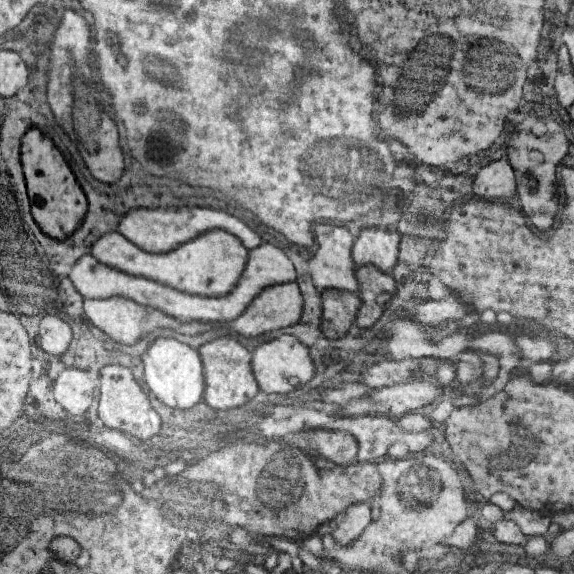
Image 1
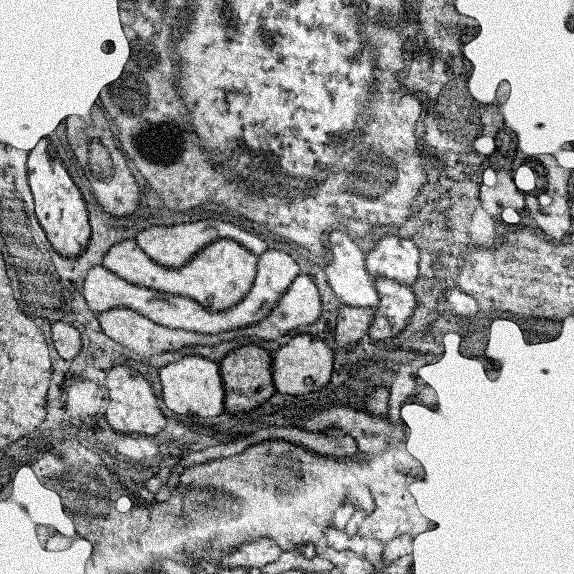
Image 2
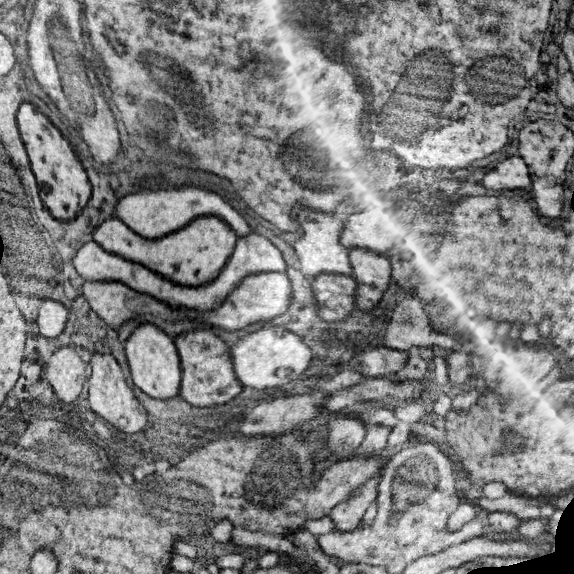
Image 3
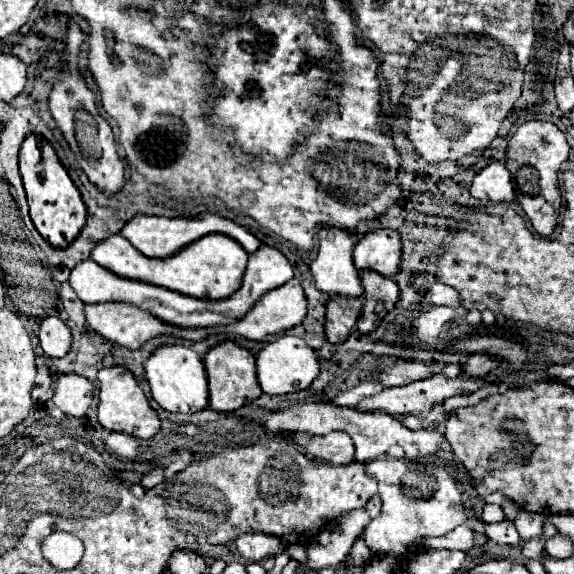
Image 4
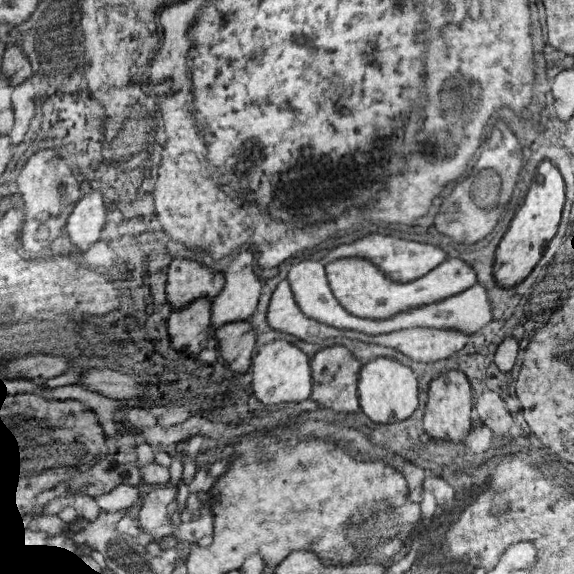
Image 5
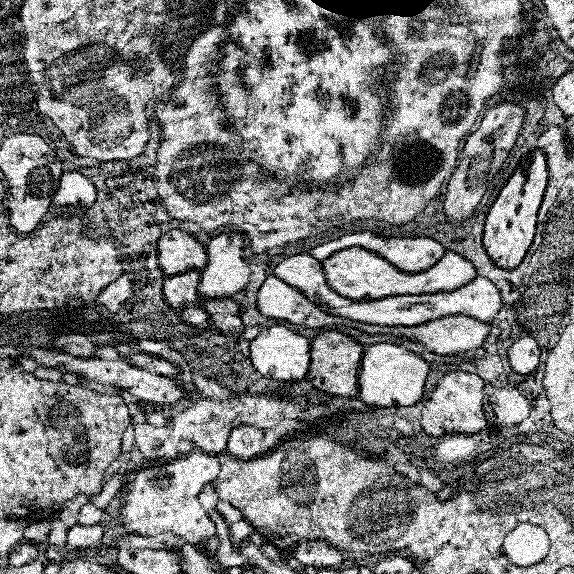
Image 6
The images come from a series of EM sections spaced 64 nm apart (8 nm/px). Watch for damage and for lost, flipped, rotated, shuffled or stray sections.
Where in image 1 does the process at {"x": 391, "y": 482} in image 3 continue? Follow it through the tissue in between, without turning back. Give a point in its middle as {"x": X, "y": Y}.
{"x": 404, "y": 534}

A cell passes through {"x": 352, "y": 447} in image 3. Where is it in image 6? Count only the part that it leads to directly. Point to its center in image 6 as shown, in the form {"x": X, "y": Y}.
{"x": 244, "y": 443}

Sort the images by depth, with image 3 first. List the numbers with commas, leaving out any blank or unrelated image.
3, 1, 4, 6, 2, 5

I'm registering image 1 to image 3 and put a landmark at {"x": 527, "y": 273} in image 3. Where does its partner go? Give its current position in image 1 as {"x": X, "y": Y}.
{"x": 519, "y": 270}

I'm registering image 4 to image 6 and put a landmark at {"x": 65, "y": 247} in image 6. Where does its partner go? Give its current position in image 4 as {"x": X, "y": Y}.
{"x": 505, "y": 255}

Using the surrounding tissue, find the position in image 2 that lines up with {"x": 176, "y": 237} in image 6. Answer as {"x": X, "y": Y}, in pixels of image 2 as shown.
{"x": 393, "y": 238}

